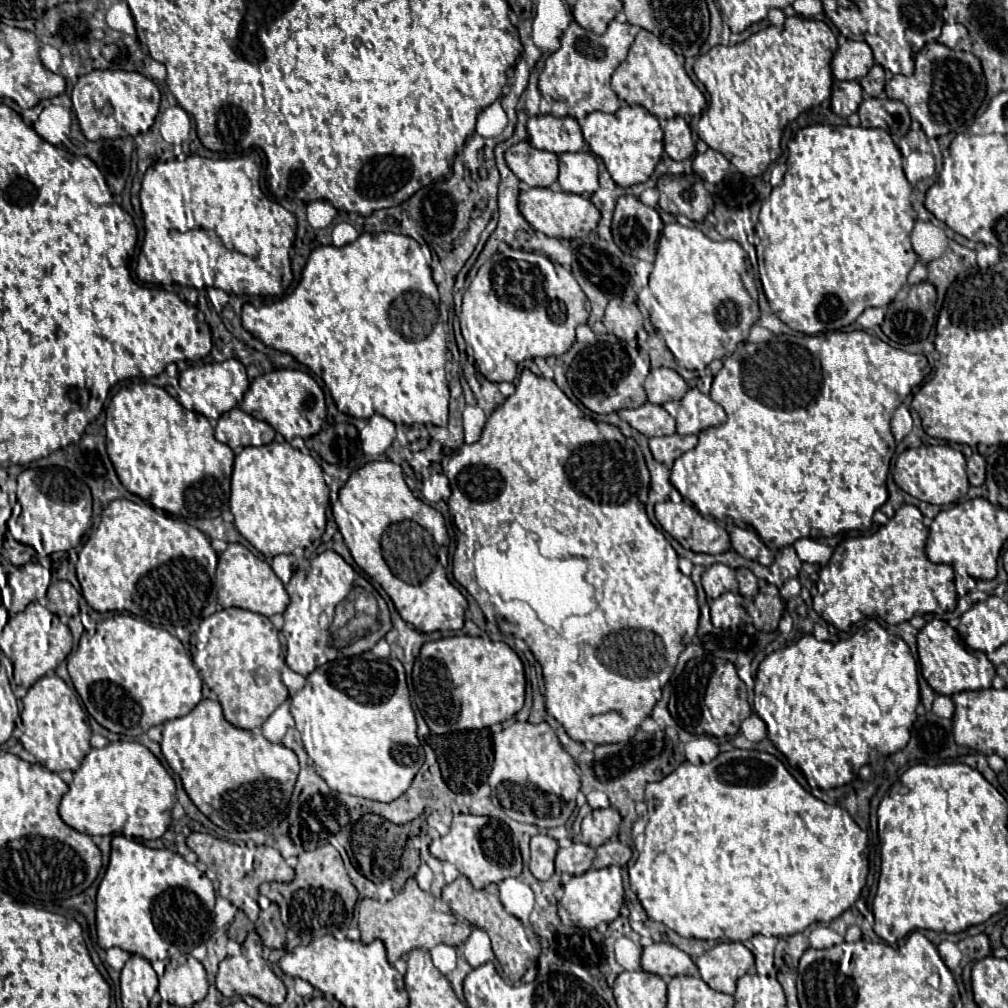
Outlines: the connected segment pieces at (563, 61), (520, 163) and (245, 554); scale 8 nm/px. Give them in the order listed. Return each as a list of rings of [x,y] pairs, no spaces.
[[[576,21],[568,25],[560,37],[560,49],[546,59],[546,65],[538,79],[538,89],[542,97],[552,105],[554,117],[570,115],[582,119],[594,111],[614,113],[620,109],[620,99],[610,87],[610,77],[614,69],[626,59],[628,49],[634,41],[628,27],[630,23],[612,21],[606,33],[596,35],[580,27]]]
[[[520,141],[506,151],[512,173],[530,187],[550,187],[558,179],[558,155],[540,151],[528,141]]]
[[[228,543],[228,549],[220,553],[214,586],[217,591],[217,601],[224,609],[240,607],[270,617],[276,613],[284,613],[290,601],[282,581],[276,577],[272,567],[264,559],[258,559],[242,543]]]

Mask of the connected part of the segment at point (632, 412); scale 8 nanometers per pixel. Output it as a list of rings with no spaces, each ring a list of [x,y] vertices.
[[[644,403],[642,407],[636,407],[636,409],[620,409],[618,415],[646,437],[676,433],[676,421],[662,405]]]

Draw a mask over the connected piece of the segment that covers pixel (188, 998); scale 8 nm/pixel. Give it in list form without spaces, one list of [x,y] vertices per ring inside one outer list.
[[[186,953],[182,955],[182,959],[166,964],[157,990],[161,998],[170,1005],[194,1005],[202,1001],[208,993],[206,971],[198,959]]]

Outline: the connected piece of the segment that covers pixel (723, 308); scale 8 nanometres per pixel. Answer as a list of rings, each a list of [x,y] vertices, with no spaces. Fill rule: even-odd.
[[[678,223],[664,227],[656,249],[654,269],[650,273],[648,285],[639,292],[638,299],[648,310],[652,325],[664,337],[668,349],[682,367],[704,371],[712,359],[724,359],[732,355],[736,345],[748,339],[750,327],[760,317],[760,309],[758,295],[752,295],[742,281],[742,269],[746,261],[748,255],[736,241],[712,241],[700,229],[682,227]]]

